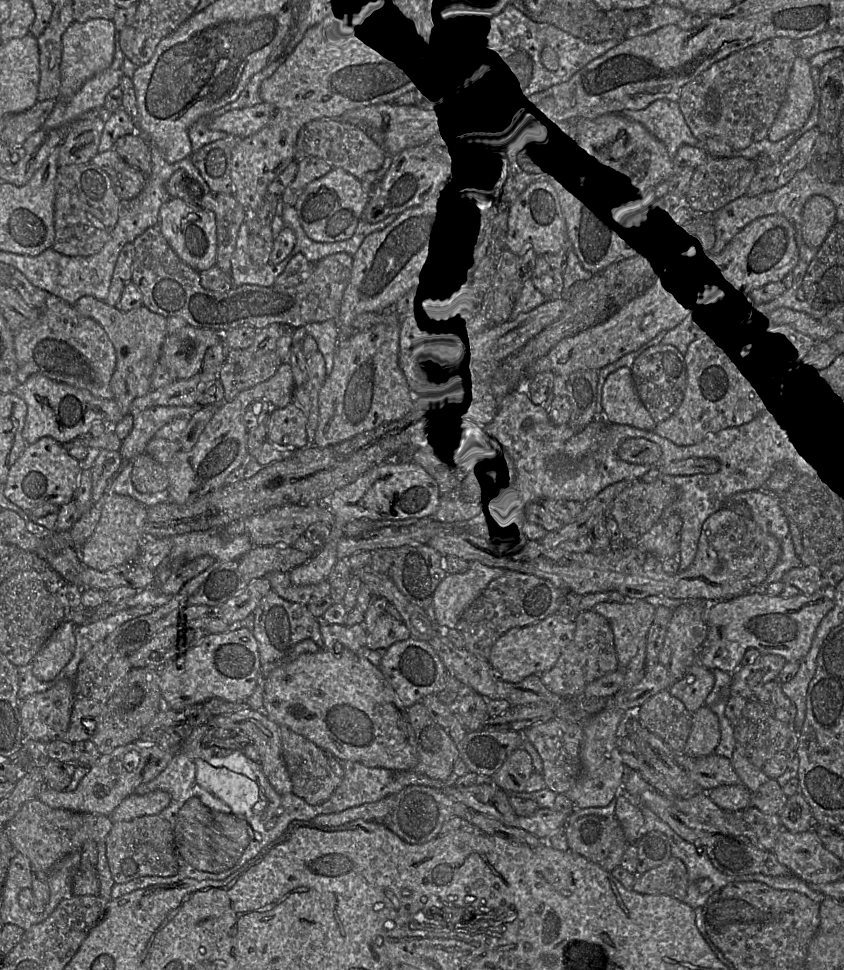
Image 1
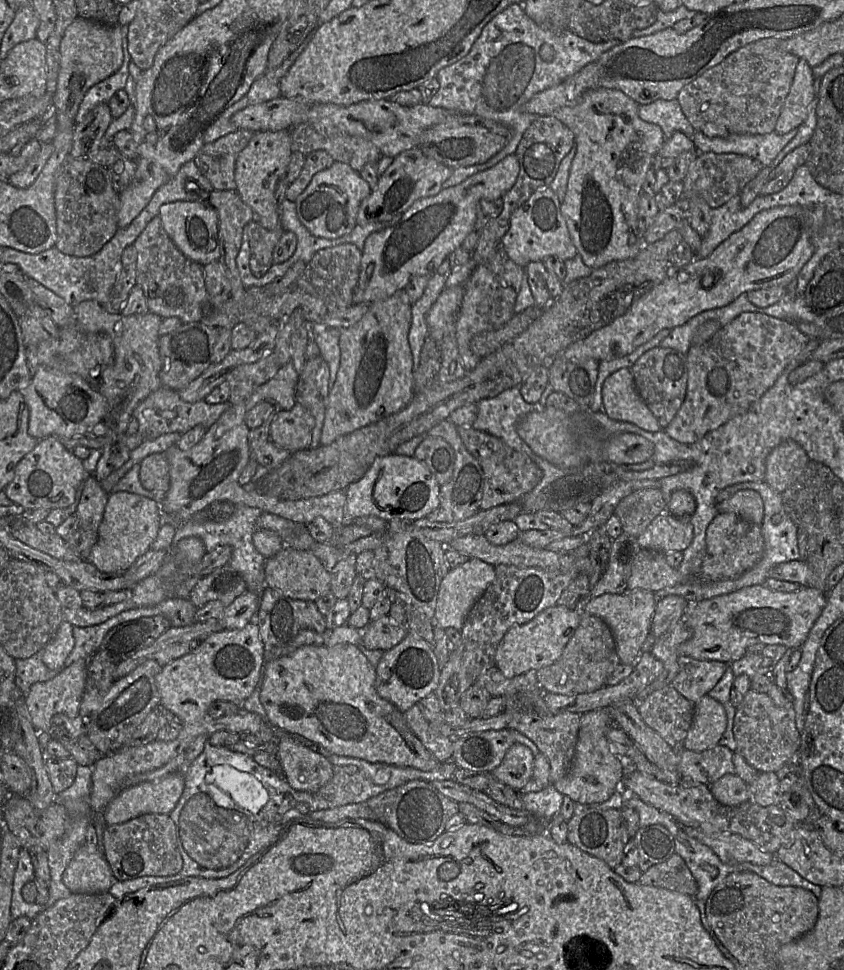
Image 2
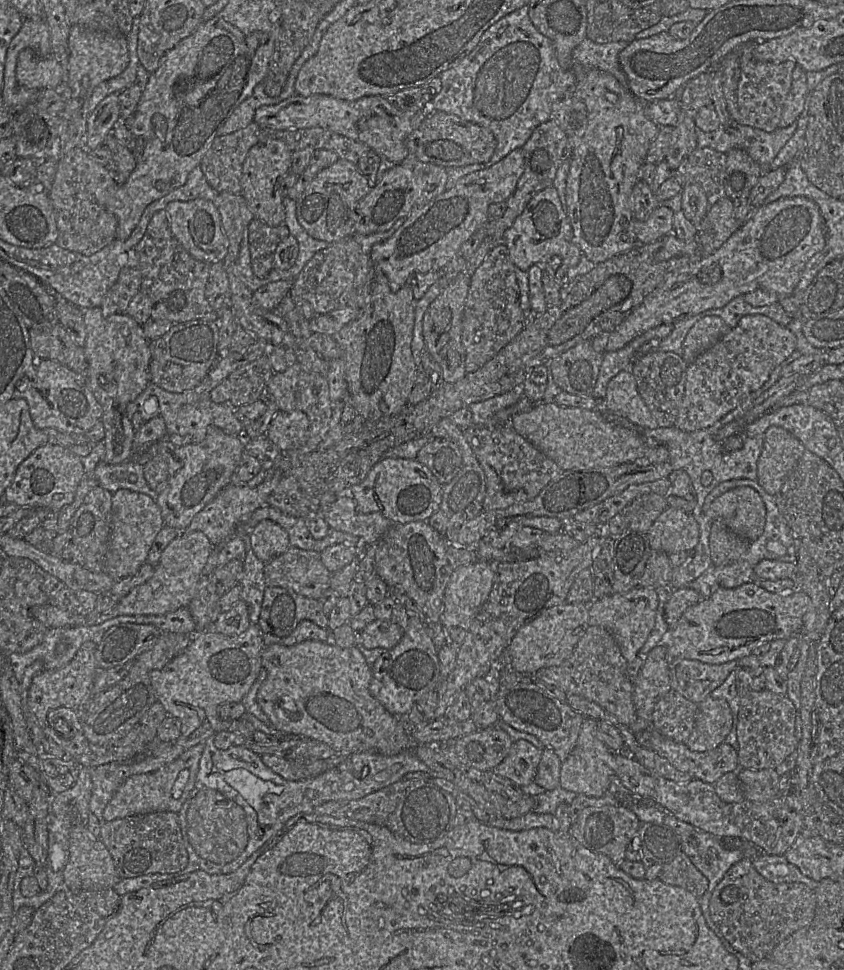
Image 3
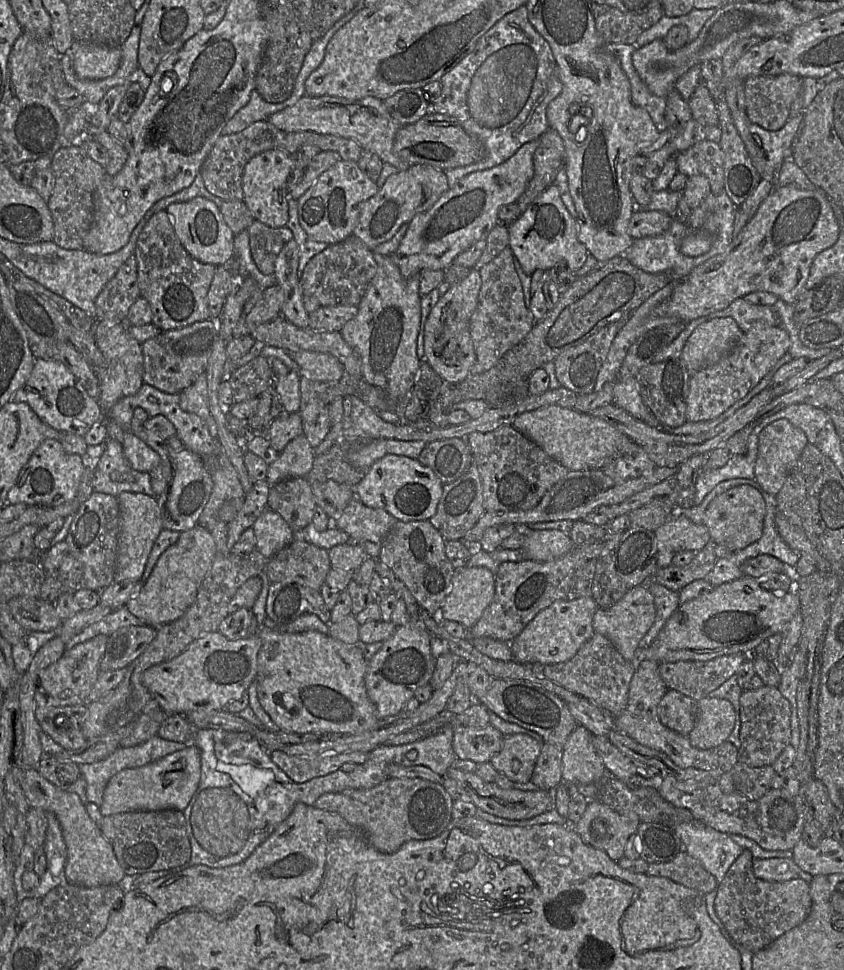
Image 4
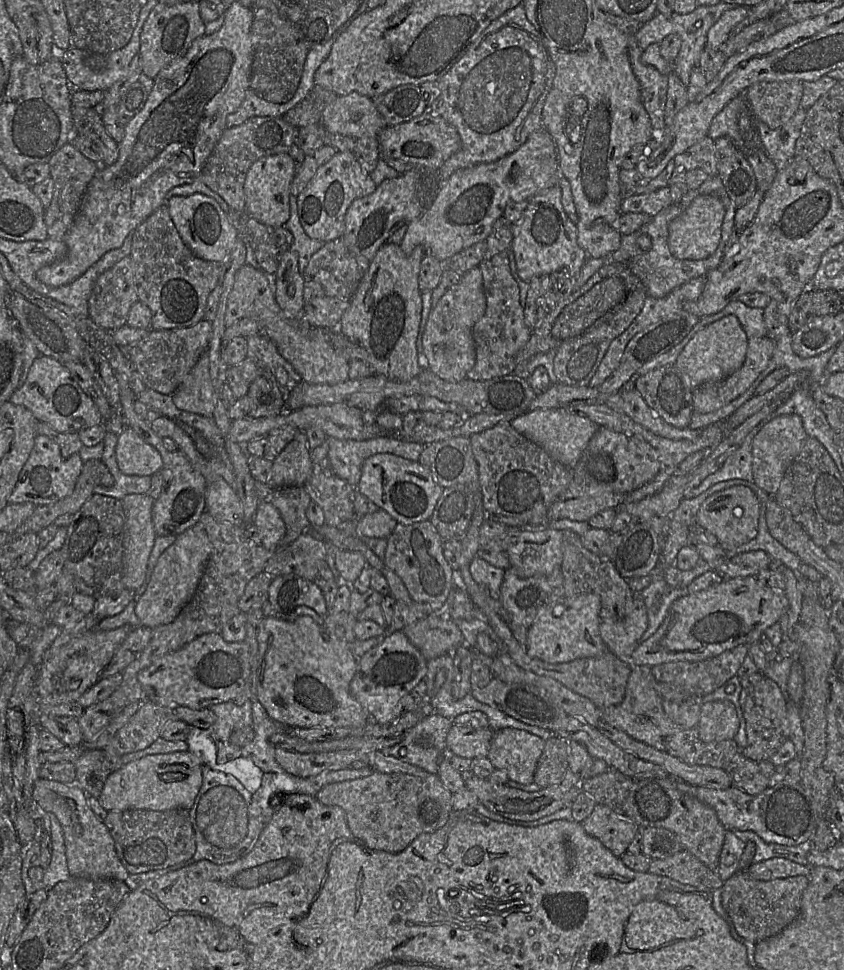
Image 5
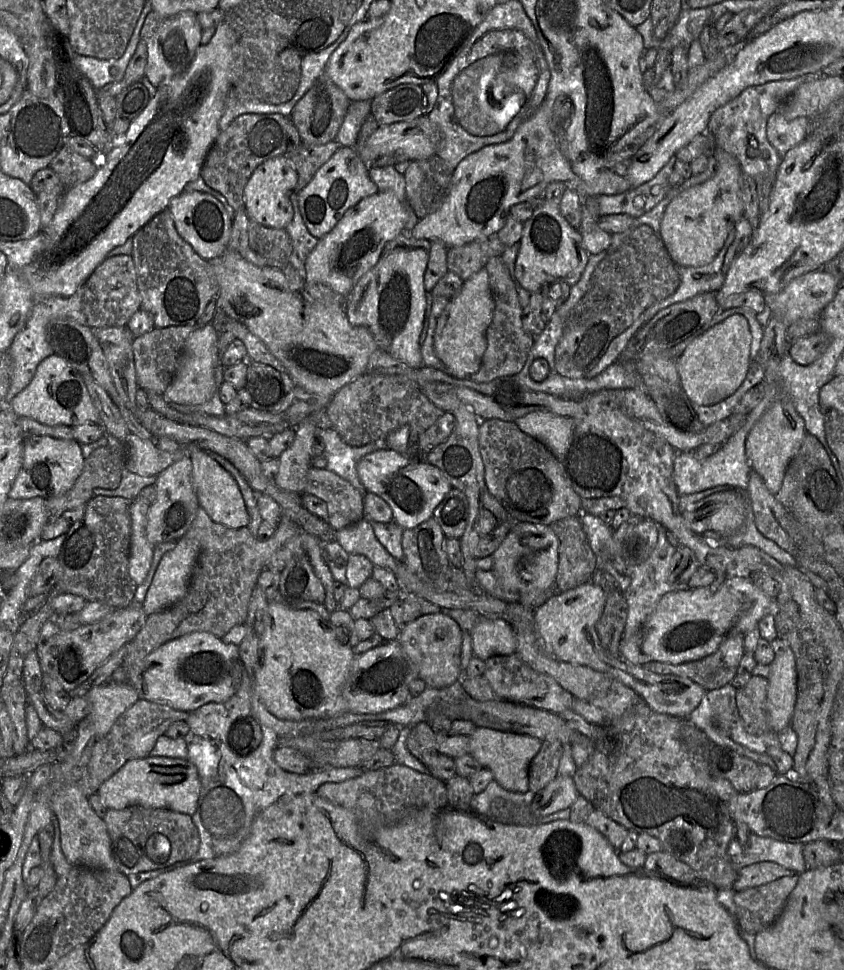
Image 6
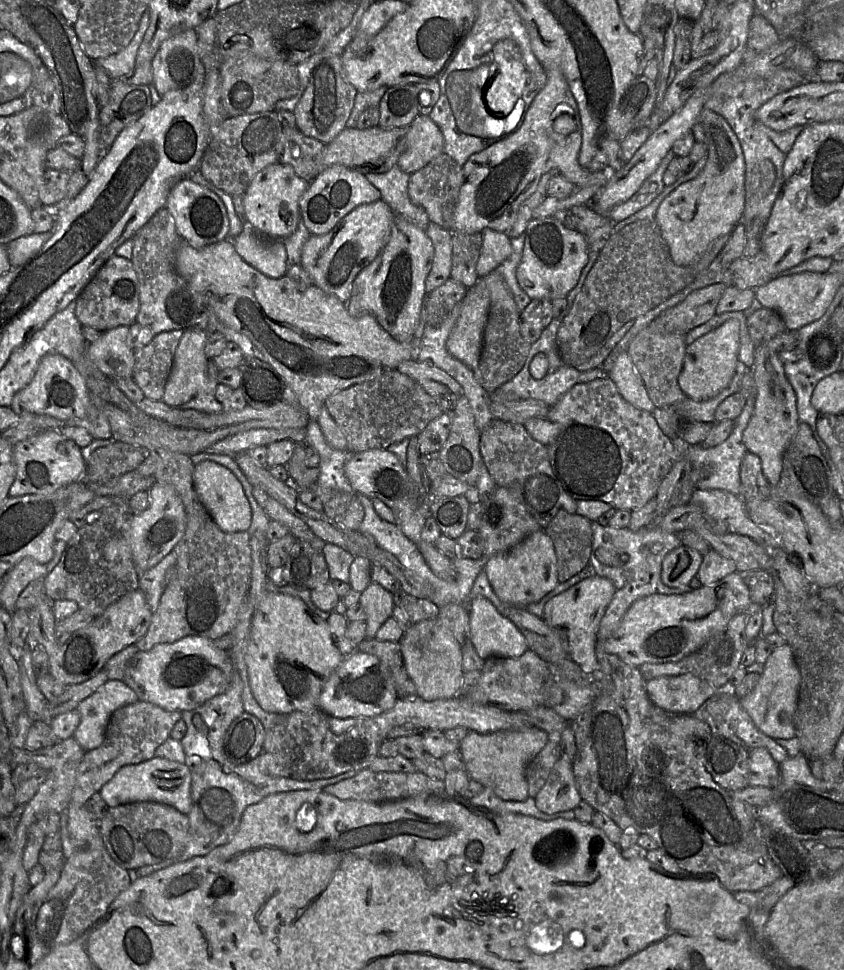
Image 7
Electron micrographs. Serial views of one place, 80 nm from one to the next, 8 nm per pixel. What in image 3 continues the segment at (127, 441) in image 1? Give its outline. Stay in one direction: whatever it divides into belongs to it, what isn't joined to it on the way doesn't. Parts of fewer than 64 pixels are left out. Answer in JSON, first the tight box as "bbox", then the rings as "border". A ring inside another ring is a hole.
{"bbox":[126,382,245,443],"border":[[[150,382],[143,392],[127,405],[126,415],[131,419],[134,412],[139,412],[145,422],[160,416],[165,421],[167,435],[187,435],[192,438],[192,443],[199,443],[205,439],[211,425],[219,427],[228,434],[243,436],[245,424],[237,417],[235,409],[229,402],[213,402],[208,397],[208,390],[170,392]]]}

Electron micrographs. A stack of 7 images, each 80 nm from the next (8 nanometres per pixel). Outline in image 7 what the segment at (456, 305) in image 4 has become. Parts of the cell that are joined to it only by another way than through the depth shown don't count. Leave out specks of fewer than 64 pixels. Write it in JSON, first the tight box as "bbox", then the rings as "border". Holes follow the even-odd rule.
{"bbox":[446,278,489,371],"border":[[[483,278],[467,289],[460,303],[460,313],[446,347],[448,352],[472,371],[476,370],[481,352],[483,331],[489,307],[489,293]]]}

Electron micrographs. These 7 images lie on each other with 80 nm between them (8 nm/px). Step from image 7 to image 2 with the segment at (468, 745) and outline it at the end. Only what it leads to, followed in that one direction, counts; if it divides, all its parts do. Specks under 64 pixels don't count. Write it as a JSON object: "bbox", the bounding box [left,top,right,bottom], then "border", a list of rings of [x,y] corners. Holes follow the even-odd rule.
{"bbox":[491,742,534,790],"border":[[[516,742],[491,773],[498,781],[520,790],[533,777],[534,760],[532,751],[526,745]]]}

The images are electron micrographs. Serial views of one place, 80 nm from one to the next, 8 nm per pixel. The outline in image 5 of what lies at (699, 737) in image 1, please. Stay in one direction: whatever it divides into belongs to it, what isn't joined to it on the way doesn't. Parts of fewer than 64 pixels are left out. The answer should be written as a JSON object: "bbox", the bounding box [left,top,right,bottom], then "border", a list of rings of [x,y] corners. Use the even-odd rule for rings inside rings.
{"bbox":[697,700,739,742],"border":[[[727,700],[703,703],[697,728],[704,742],[733,739],[739,728],[735,706]]]}

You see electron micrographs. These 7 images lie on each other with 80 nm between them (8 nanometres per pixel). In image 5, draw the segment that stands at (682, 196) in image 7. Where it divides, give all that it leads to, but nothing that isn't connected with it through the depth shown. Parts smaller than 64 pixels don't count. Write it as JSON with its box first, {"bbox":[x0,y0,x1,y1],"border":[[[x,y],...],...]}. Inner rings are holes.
{"bbox":[668,195,725,260],"border":[[[698,195],[668,225],[668,245],[678,259],[700,260],[711,256],[721,240],[725,206],[713,195]]]}

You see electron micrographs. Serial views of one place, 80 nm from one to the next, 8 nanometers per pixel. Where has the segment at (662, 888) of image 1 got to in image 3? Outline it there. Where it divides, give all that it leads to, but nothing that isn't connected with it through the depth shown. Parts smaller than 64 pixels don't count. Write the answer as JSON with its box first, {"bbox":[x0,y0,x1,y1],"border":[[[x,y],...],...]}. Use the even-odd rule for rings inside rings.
{"bbox":[644,852,708,898],"border":[[[681,852],[671,862],[654,864],[646,869],[644,879],[659,880],[665,884],[679,886],[697,898],[708,889],[708,879],[694,866],[689,857]]]}

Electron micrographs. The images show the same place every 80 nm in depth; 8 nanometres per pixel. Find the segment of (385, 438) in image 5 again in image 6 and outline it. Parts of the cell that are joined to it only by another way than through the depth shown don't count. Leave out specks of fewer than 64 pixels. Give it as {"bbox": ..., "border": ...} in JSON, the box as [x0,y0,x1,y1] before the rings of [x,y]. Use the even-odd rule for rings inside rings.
{"bbox":[317,428,387,499],"border":[[[333,428],[317,430],[317,437],[324,445],[324,456],[327,460],[325,469],[348,481],[363,499],[363,493],[367,492],[358,477],[357,463],[367,454],[387,448],[386,440],[352,447],[346,444]]]}

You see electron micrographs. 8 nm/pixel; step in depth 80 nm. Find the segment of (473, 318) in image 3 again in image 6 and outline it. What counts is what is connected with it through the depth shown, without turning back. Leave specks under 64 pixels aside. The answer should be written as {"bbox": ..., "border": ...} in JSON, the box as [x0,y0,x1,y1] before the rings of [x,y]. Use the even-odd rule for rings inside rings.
{"bbox":[468,256,534,383],"border":[[[501,256],[489,258],[484,267],[488,274],[488,282],[494,302],[494,310],[485,338],[486,349],[477,372],[468,379],[477,383],[487,383],[500,377],[513,376],[523,368],[534,339],[522,326],[523,307],[519,303],[518,292]]]}

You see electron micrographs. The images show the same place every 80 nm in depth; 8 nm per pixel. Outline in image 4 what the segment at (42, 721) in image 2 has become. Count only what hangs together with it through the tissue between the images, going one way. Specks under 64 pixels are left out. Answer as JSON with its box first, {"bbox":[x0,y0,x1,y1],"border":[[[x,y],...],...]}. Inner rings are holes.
{"bbox":[35,634,108,723],"border":[[[99,634],[85,642],[64,651],[62,656],[43,669],[37,680],[35,691],[35,714],[41,723],[50,709],[63,706],[86,704],[98,675],[100,663],[105,653],[108,636]]]}

